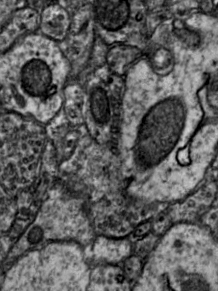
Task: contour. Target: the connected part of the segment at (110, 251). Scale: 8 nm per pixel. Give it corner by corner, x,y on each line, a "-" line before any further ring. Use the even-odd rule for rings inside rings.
96,236
87,254
91,264
122,265
128,257
134,254
134,239

